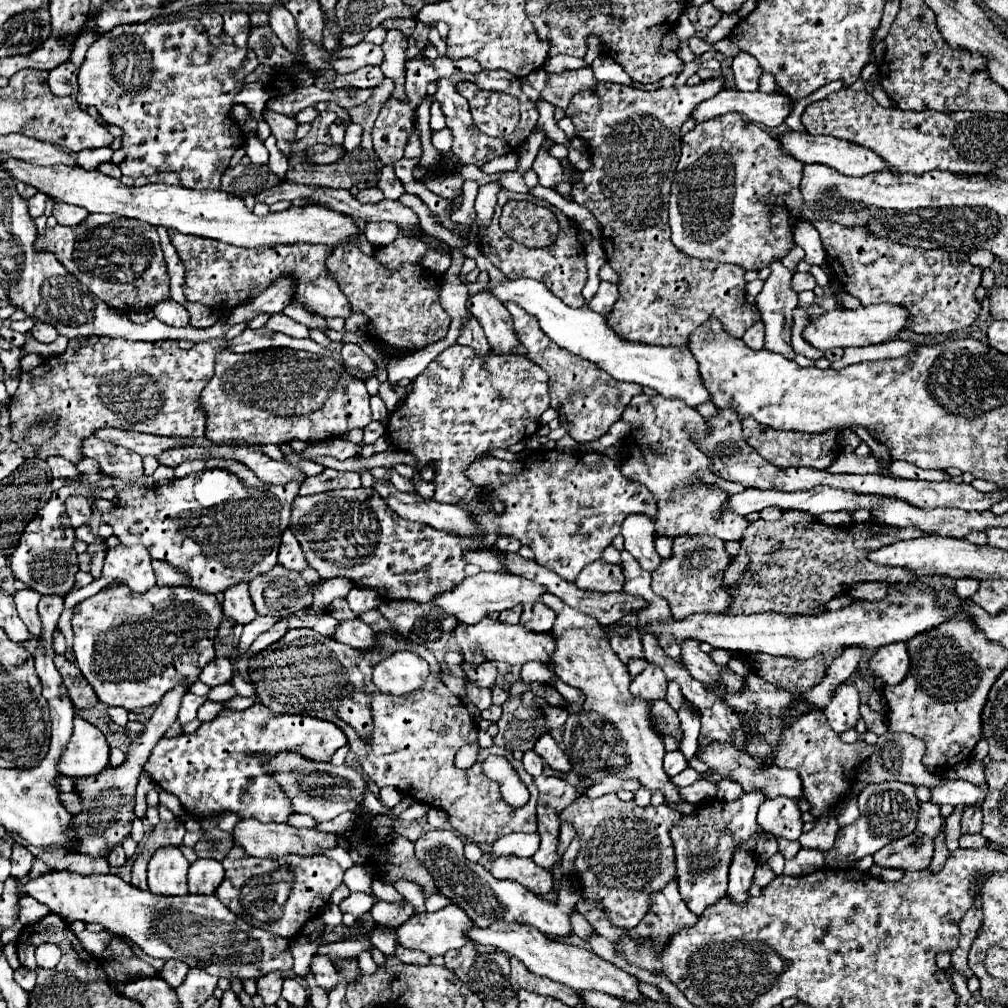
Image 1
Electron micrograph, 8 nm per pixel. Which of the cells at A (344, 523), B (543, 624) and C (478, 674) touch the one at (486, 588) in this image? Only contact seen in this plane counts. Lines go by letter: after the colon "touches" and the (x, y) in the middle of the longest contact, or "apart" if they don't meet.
A: touches (446, 590)
B: touches (530, 601)
C: apart

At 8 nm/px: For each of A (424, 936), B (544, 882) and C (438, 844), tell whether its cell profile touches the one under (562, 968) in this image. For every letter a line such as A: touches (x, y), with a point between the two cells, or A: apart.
A: touches (467, 930)
B: apart
C: touches (514, 922)

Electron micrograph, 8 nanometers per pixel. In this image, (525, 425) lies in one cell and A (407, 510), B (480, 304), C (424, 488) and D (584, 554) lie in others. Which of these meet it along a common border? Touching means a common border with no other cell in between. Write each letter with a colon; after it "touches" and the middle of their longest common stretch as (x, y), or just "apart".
A: touches (445, 502)
B: touches (502, 354)
C: touches (433, 490)
D: touches (472, 481)

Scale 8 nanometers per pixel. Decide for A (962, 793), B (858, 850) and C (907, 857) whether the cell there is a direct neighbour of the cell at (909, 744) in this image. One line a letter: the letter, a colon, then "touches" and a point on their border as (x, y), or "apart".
A: touches (938, 785)
B: touches (886, 781)
C: apart

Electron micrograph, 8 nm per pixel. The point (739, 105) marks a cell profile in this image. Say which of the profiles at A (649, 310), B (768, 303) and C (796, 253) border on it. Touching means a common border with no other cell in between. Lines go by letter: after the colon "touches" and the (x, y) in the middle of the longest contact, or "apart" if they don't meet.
A: touches (705, 99)
B: apart
C: apart

